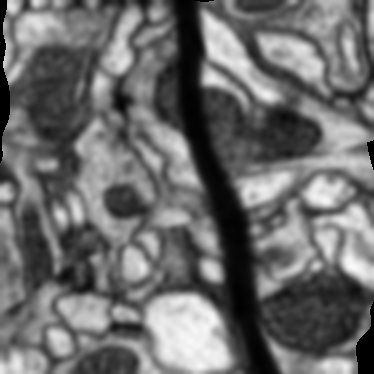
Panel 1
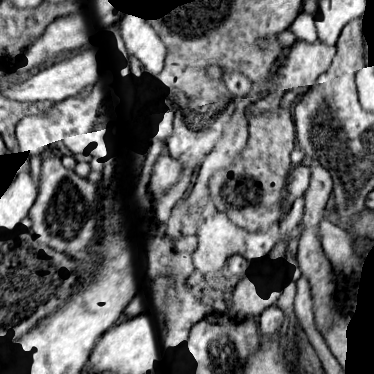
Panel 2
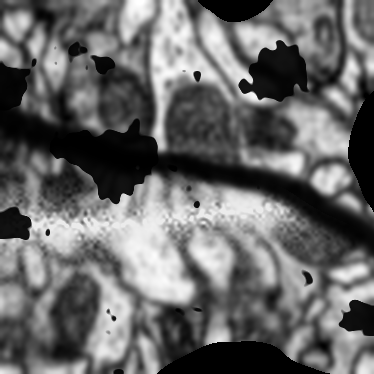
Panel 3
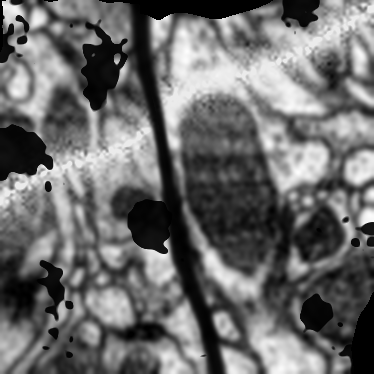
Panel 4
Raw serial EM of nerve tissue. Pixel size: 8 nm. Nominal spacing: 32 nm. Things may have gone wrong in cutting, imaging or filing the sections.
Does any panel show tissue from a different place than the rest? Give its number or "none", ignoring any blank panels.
none

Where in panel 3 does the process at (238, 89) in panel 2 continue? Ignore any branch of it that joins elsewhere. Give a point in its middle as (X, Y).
(54, 62)

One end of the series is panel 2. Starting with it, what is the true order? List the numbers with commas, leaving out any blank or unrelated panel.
2, 4, 3, 1

